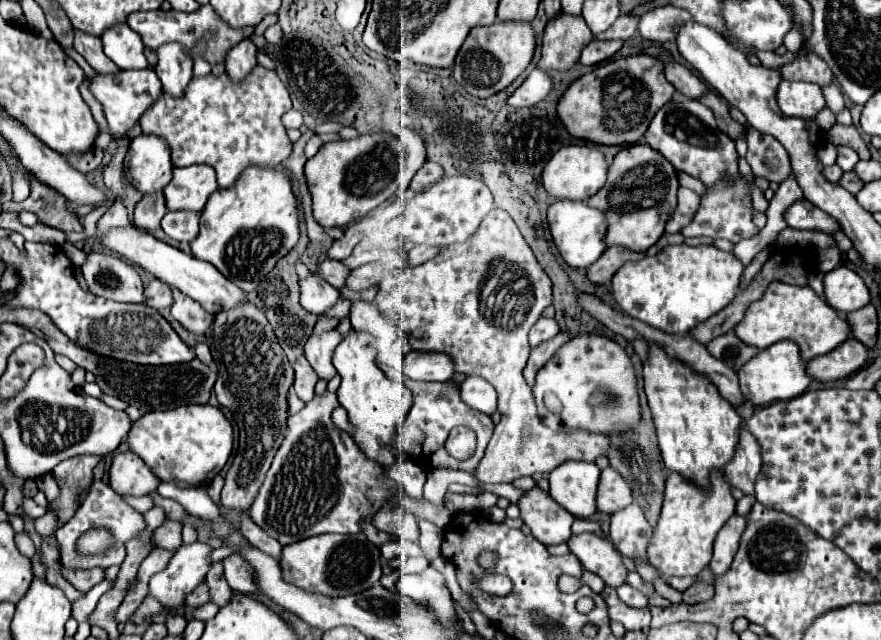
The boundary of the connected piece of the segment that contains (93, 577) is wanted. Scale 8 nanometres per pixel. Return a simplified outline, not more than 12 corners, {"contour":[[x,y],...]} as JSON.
{"contour":[[72,569],[60,573],[78,591],[88,593],[104,581],[104,569]]}

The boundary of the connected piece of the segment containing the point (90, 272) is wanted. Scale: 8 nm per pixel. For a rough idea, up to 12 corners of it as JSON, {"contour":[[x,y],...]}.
{"contour":[[90,253],[80,269],[94,295],[142,303],[136,269],[108,253]]}

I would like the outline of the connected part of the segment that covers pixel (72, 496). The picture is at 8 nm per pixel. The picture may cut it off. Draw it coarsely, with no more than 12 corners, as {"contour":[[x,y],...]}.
{"contour":[[100,455],[62,461],[56,475],[66,481],[56,505],[64,525],[80,505]]}

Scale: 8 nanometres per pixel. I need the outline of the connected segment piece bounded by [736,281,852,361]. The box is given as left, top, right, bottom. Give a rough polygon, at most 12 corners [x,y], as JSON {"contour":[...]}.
{"contour":[[774,281],[736,327],[810,361],[852,335],[814,289]]}

